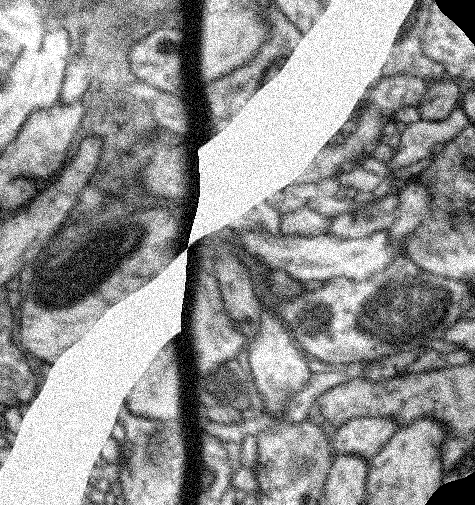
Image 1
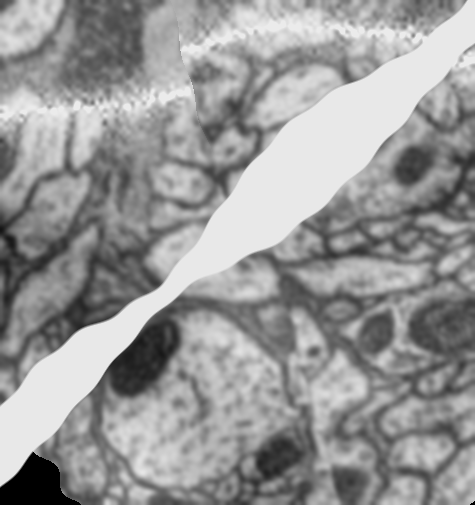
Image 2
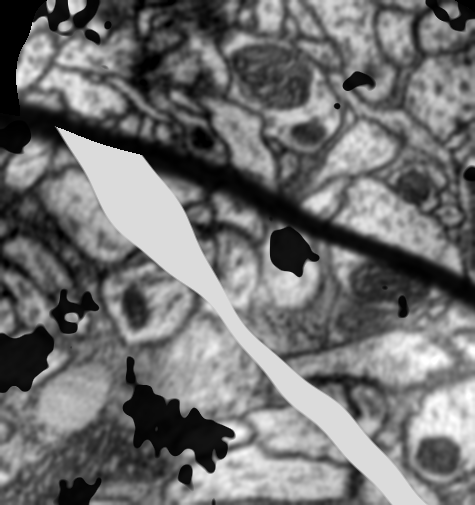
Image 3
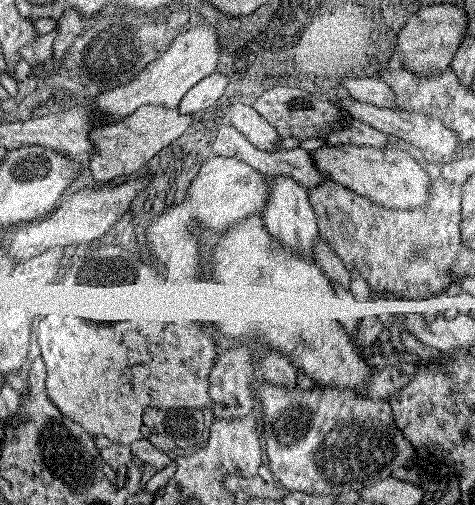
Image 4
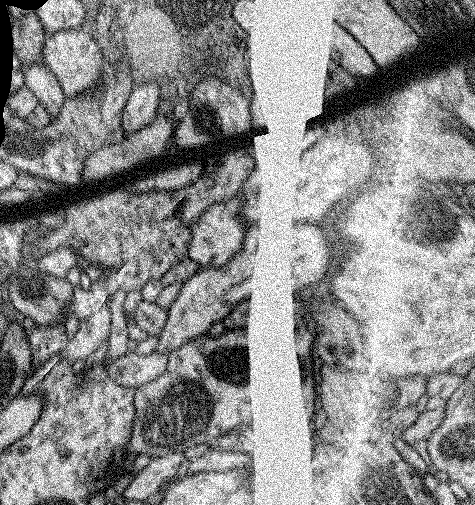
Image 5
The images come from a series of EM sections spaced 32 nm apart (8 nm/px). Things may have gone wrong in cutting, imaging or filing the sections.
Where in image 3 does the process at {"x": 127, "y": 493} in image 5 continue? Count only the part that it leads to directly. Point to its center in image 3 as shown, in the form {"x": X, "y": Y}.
{"x": 270, "y": 6}

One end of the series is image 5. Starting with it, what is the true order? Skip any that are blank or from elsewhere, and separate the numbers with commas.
5, 4, 2, 1, 3

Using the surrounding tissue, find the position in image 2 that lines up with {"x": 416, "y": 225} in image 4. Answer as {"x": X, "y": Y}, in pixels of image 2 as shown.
{"x": 394, "y": 150}

